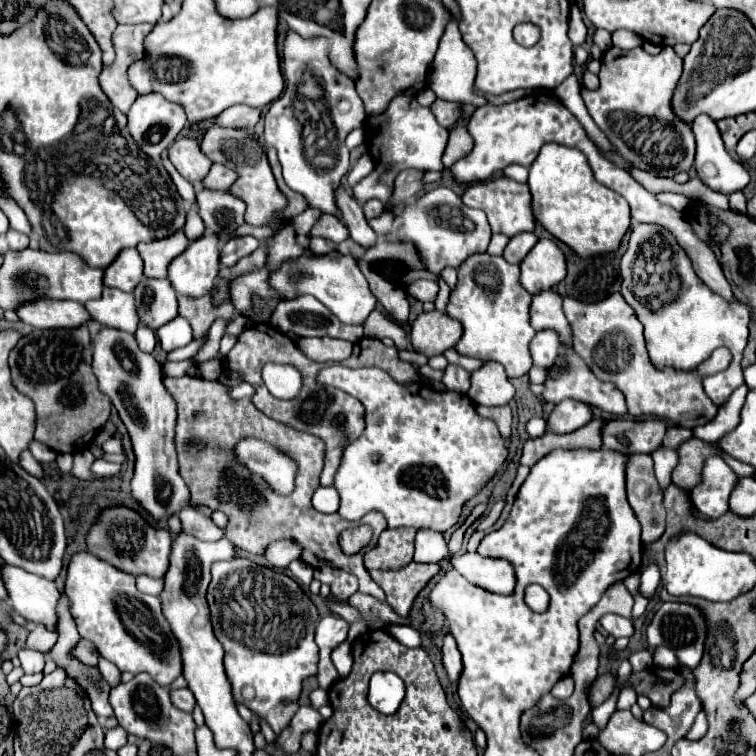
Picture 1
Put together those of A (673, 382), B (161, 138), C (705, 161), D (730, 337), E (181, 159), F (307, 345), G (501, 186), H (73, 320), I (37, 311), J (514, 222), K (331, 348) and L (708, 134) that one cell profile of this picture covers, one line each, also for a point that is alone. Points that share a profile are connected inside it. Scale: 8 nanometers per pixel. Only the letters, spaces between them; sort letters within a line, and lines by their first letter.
A
B
C L
D
E
F K
G J
H I

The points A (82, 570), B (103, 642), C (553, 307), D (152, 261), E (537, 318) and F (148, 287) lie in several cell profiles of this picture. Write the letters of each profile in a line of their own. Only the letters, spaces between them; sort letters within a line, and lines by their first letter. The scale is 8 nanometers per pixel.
A B
C E
D
F

